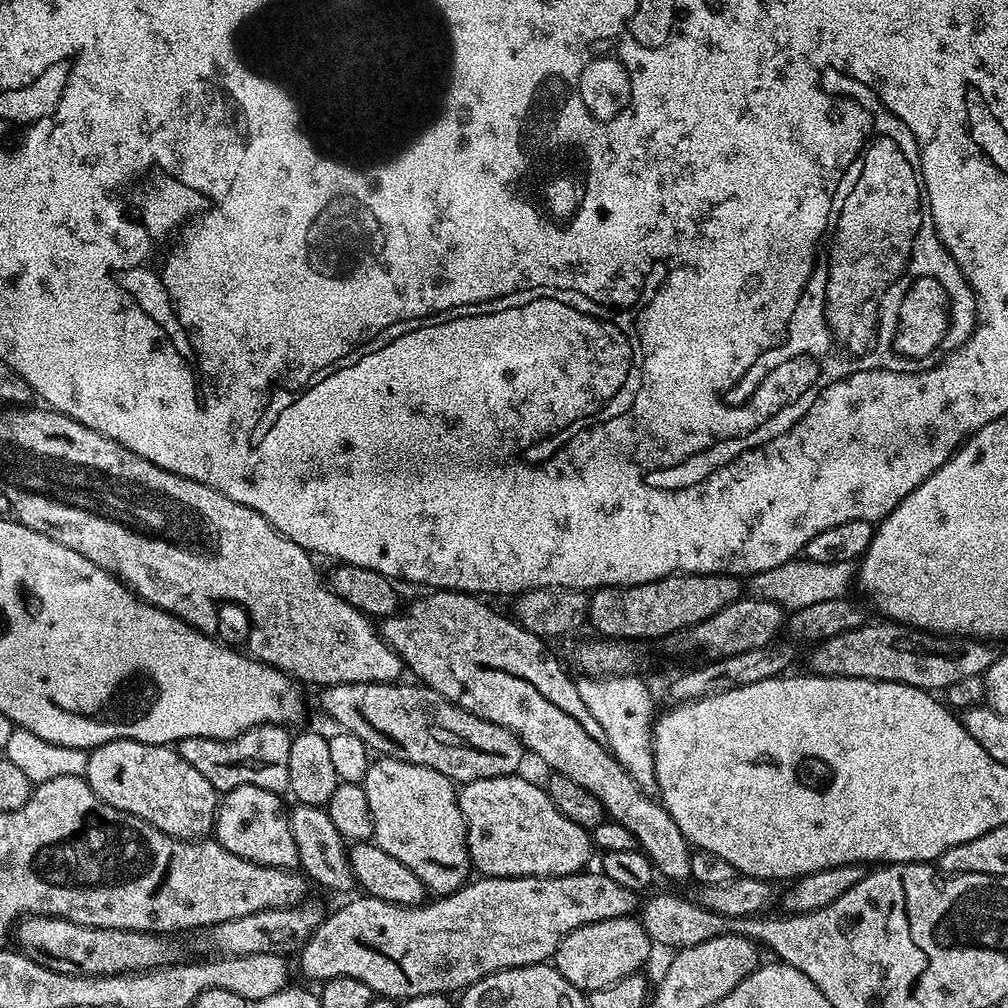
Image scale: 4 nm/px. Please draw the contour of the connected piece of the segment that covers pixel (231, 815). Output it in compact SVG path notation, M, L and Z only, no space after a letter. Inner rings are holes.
M238 786L223 793L216 810L215 839L230 854L261 864L267 868L292 870L299 865L298 846L294 846L294 834L290 834L288 812L277 793L262 790L262 786Z

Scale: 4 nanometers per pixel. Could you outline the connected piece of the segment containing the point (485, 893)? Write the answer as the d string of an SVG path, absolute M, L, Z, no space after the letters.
M585 870L569 876L484 876L431 902L405 906L391 904L367 894L344 904L336 913L325 915L316 933L298 953L300 972L308 980L333 980L339 976L366 982L377 997L393 1002L415 996L459 993L492 972L504 968L525 968L555 957L560 939L574 930L610 918L632 916L641 907L641 897L626 886L618 886L603 871Z

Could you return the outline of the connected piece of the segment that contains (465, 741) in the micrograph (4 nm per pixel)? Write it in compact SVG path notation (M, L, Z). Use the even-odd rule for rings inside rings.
M404 683L329 684L319 689L320 704L343 731L363 733L365 720L373 734L388 743L395 759L430 766L460 786L521 771L526 749L510 729L462 710L432 688Z

